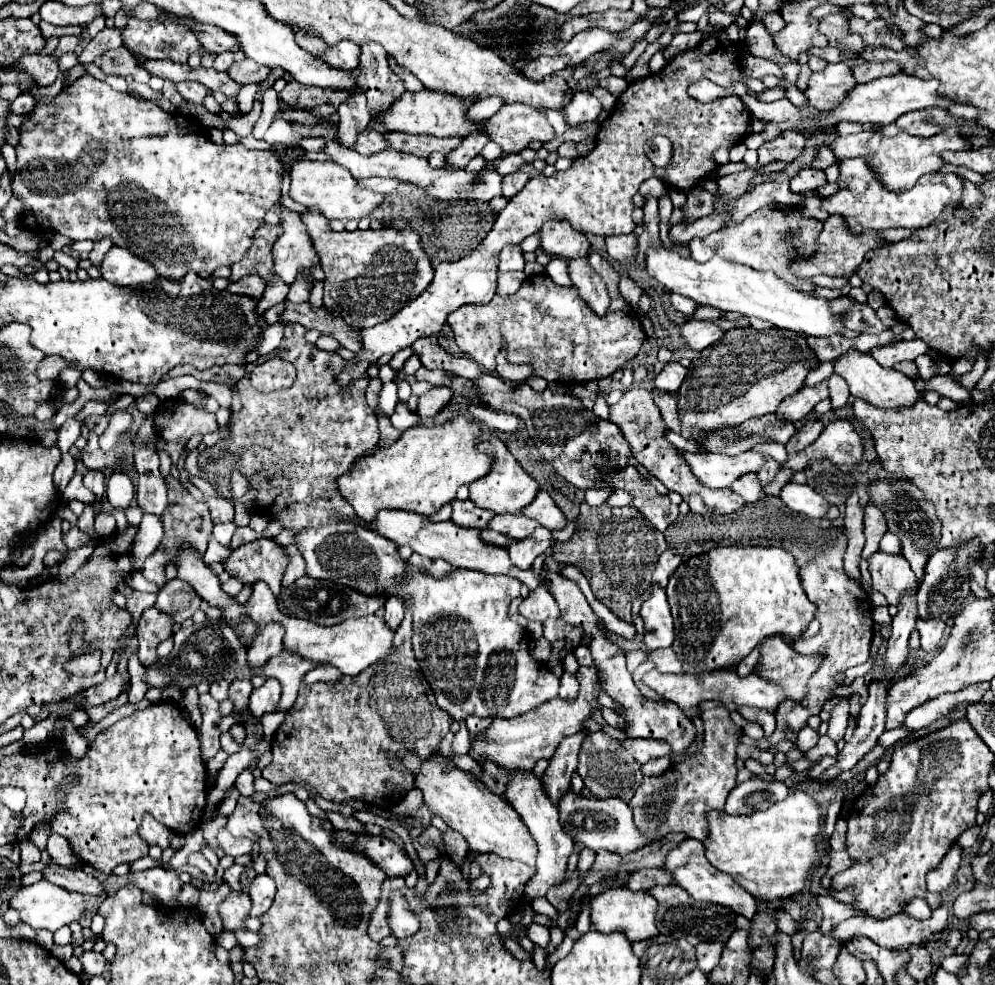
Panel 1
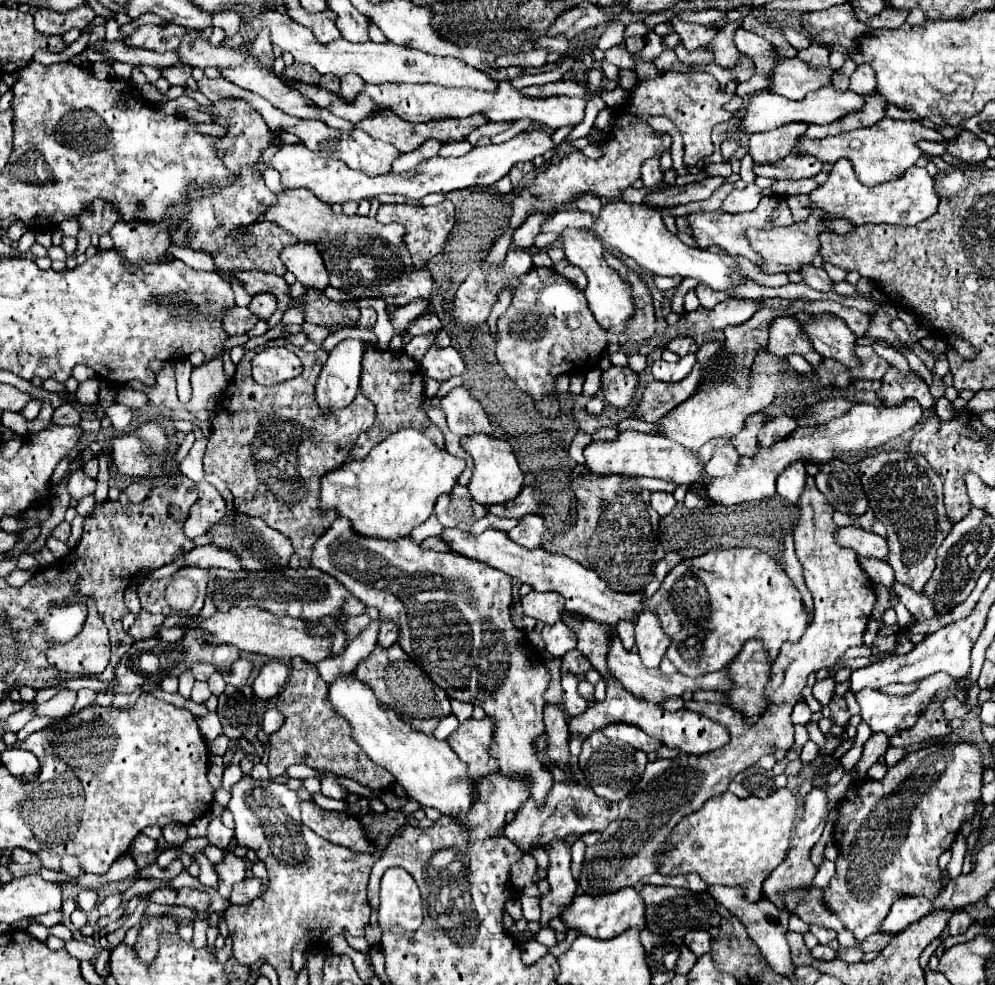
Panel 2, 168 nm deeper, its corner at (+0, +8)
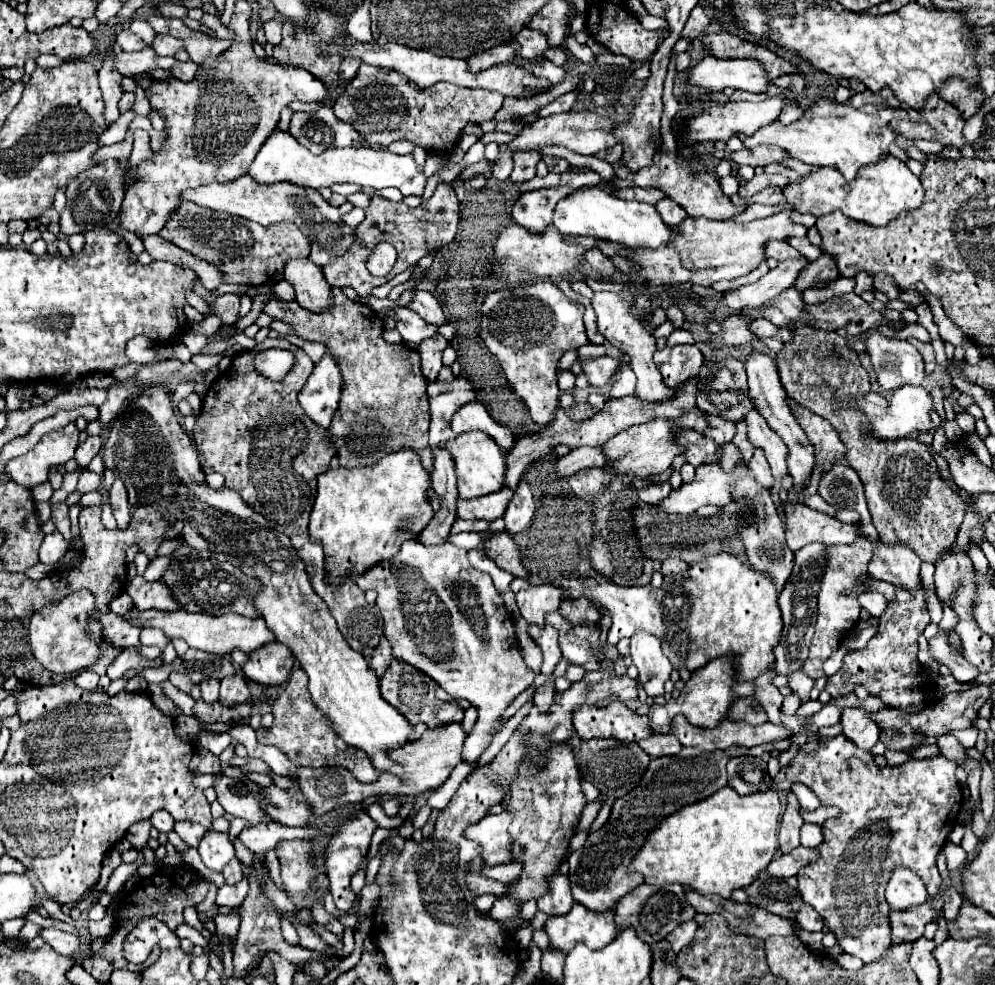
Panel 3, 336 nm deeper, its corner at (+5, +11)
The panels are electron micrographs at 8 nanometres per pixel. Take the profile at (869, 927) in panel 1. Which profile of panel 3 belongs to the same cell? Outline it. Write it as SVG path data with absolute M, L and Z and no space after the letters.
M894 866L890 882L886 886L886 900L890 908L906 910L910 906L924 904L928 900L928 892L918 874L906 866Z

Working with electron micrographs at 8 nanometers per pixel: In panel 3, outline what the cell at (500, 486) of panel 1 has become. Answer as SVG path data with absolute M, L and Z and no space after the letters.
M466 432L456 436L454 440L446 442L444 448L452 454L454 468L456 468L456 480L458 480L458 498L470 500L480 498L484 494L492 494L502 490L504 482L504 454L498 448L498 444L484 432Z

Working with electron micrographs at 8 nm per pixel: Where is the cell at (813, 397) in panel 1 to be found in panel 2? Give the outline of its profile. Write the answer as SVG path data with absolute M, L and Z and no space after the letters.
M783 415L783 417L775 417L769 423L765 423L757 435L757 441L761 447L771 447L773 443L789 437L793 431L797 429L797 419Z

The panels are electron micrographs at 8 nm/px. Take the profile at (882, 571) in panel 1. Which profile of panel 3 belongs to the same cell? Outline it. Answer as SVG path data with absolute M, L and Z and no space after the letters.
M782 502L782 508L786 514L786 542L792 552L800 550L810 542L822 542L832 546L852 544L858 538L854 524L842 524L830 514L810 510L804 504L788 506L788 502Z

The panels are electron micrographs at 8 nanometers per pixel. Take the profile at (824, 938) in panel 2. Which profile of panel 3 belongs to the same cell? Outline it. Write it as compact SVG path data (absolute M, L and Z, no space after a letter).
M808 904L800 906L800 910L796 914L796 922L800 924L802 930L808 930L808 932L822 932L822 926L824 926L820 914Z

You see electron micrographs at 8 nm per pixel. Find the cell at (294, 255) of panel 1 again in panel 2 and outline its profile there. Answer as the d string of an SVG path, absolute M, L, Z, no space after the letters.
M299 241L297 245L285 247L281 251L281 261L305 287L325 289L329 285L329 273L321 261L317 245Z

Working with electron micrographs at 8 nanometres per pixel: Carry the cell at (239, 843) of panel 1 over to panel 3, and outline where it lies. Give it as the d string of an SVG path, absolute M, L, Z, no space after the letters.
M176 822L174 832L184 840L186 846L198 848L198 842L204 836L204 832L208 832L208 828L200 826L200 824L194 824L194 822Z

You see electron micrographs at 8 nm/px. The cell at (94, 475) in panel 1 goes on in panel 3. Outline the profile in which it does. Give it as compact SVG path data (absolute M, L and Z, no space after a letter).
M88 436L82 444L78 444L78 448L76 448L76 462L78 462L78 466L88 466L90 464L90 460L100 452L100 446L102 446L102 442L100 442L100 438L98 436Z

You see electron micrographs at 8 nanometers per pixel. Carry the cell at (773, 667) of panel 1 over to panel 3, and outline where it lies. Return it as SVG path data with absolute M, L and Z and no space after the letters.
M716 658L708 662L704 668L692 672L690 680L686 682L684 690L676 700L668 700L662 706L650 706L650 726L652 734L670 734L672 732L672 720L674 716L682 714L692 726L706 726L706 728L716 728L720 720L728 718L728 708L736 700L732 696L732 684L736 684L736 672L732 670L732 658Z

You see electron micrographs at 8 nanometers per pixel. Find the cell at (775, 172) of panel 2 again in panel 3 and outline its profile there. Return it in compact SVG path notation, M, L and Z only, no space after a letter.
M756 146L756 148L742 148L738 152L730 152L730 160L738 166L746 164L746 166L766 166L770 162L780 162L782 158L786 158L784 150L776 148L776 146Z

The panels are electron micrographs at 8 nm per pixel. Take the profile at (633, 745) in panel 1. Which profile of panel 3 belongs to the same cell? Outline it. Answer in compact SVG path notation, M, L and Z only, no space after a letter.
M622 702L608 706L582 706L574 712L574 728L580 740L616 738L620 742L638 742L652 736L646 716L638 716Z

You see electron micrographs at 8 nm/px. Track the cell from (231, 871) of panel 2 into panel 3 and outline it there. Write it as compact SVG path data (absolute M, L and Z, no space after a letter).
M208 830L208 834L204 834L198 846L198 852L202 862L216 872L222 872L222 868L234 858L234 846L228 834L222 834L216 830Z

